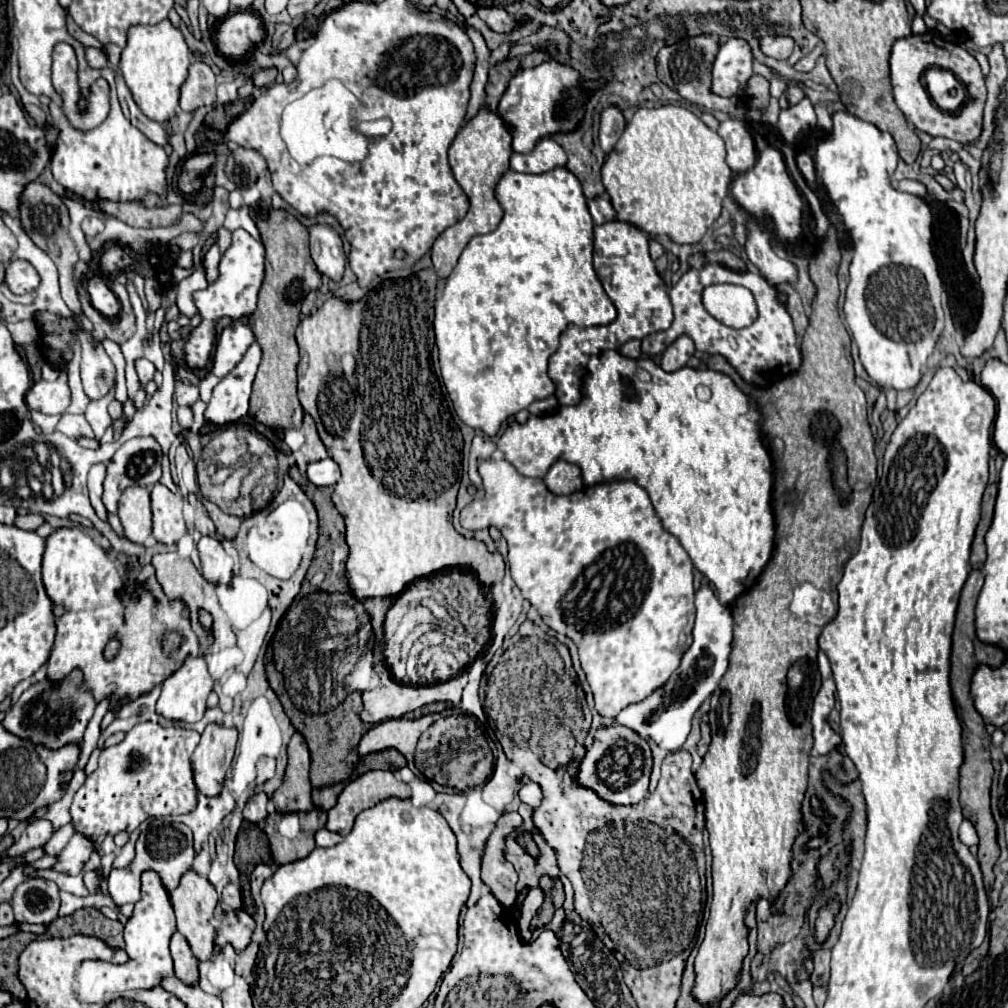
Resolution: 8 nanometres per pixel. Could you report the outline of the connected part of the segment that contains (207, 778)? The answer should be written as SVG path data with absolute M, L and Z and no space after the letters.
M209 724L201 734L201 742L191 756L193 780L205 796L217 796L223 788L227 770L231 768L237 744L237 730Z

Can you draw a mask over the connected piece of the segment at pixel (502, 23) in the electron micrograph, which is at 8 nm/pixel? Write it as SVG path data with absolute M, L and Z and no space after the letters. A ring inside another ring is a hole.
M479 7L477 13L483 22L489 22L491 30L495 30L495 32L509 32L511 28L521 26L501 7Z

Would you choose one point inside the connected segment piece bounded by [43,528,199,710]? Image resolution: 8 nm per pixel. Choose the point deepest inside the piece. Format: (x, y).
(78, 574)

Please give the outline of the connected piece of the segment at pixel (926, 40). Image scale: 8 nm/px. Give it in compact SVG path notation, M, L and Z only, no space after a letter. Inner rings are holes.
M929 30L925 34L911 34L907 38L901 38L893 44L891 50L891 84L893 84L893 96L895 102L899 106L899 110L905 114L905 118L919 130L931 134L931 136L945 136L945 138L953 138L957 142L961 142L963 146L973 144L979 140L981 136L981 122L983 122L983 104L987 100L987 90L985 90L985 80L981 74L981 66L979 62L961 46L941 38L937 32ZM931 66L939 66L945 70L951 70L959 80L963 80L963 84L967 86L973 102L969 102L967 106L963 106L963 112L959 114L949 114L939 110L939 106L933 106L931 96L925 92L925 88L921 86L921 74L931 68Z

